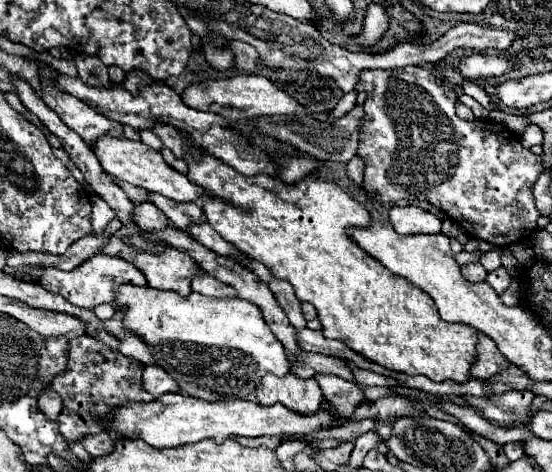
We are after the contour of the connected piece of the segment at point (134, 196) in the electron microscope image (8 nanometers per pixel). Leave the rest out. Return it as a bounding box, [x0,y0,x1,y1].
[118,182,146,204]

